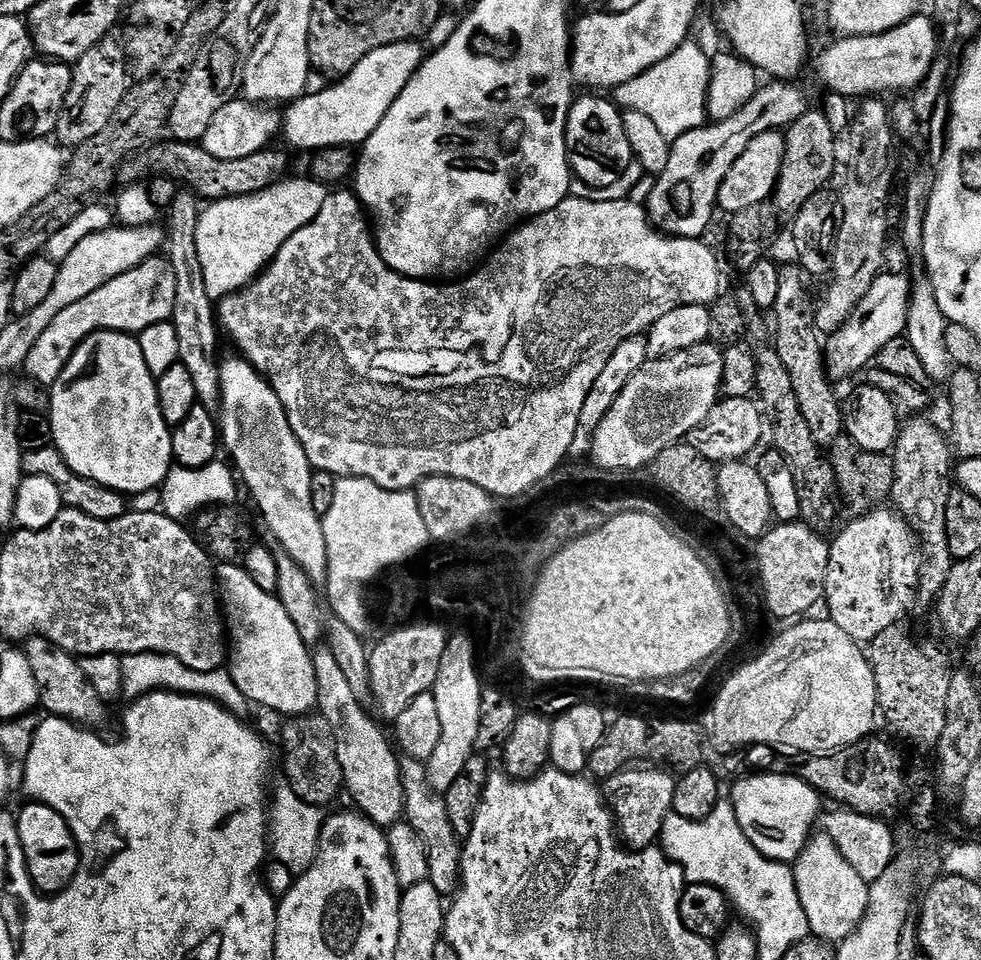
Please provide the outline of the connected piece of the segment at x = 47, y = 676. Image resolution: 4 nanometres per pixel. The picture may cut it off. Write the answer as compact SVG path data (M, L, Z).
M41 636L23 641L22 651L26 654L26 662L30 662L30 670L34 670L34 682L38 682L39 707L45 708L49 717L68 720L81 728L100 730L108 720L109 705L82 674L77 657Z

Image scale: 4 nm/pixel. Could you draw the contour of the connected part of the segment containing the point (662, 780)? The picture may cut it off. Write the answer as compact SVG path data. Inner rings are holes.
M632 766L603 781L606 803L612 809L619 835L629 849L651 848L659 841L660 831L672 812L674 802L677 777L671 774L660 766Z

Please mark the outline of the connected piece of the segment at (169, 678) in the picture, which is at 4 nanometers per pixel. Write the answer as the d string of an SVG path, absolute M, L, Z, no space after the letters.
M143 652L137 656L125 656L122 659L124 671L123 695L128 698L139 698L151 692L181 692L184 696L202 696L213 700L228 712L244 714L250 708L250 701L238 690L231 671L219 668L213 672L195 672L187 668L178 658L160 656L157 652Z

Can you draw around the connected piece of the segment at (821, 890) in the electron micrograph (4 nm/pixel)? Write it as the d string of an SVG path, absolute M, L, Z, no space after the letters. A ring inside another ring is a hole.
M813 835L802 854L794 861L792 873L798 886L802 910L806 910L806 922L811 935L829 942L839 942L854 934L866 914L870 885L858 878L854 866L842 858L838 846L834 846L829 836Z

